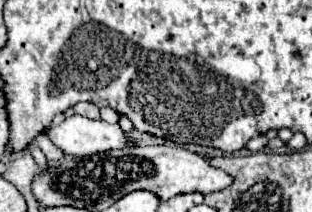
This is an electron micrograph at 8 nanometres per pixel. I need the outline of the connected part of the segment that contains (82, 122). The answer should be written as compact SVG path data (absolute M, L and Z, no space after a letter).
M82 115L66 117L60 125L50 129L48 137L64 155L72 157L88 157L110 149L130 147L128 135L118 123L106 123Z

